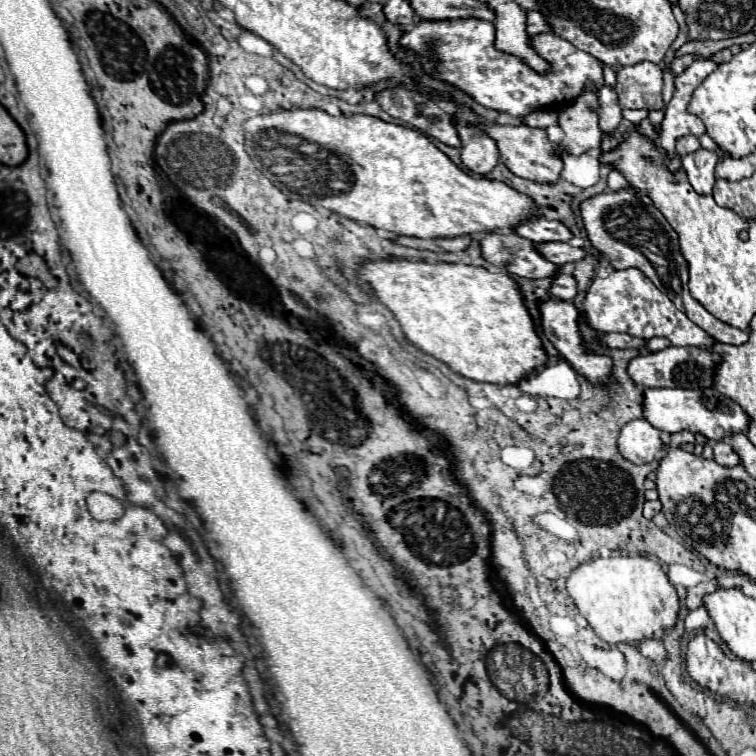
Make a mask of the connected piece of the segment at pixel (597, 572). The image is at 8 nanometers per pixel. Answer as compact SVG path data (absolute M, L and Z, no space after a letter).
M628 555L628 557L612 557L602 559L596 557L590 563L580 565L568 577L568 593L574 599L578 611L586 617L590 627L606 641L606 643L642 643L642 639L654 639L666 629L674 627L680 613L680 597L674 585L668 581L658 561L652 561L644 555Z

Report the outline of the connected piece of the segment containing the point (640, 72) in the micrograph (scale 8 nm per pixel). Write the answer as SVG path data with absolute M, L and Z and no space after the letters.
M650 61L618 69L616 91L626 109L662 109L662 69Z

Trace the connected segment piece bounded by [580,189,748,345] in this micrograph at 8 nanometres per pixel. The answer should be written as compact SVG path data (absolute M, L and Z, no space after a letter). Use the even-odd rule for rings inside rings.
M634 189L618 191L618 193L602 193L582 203L580 207L584 227L588 231L588 239L592 245L604 253L614 269L630 269L638 267L662 293L670 297L670 301L688 315L692 323L702 327L710 337L718 343L726 345L742 345L748 339L748 333L736 329L732 325L722 323L714 315L710 315L696 299L688 293L688 265L678 251L678 235L668 225L668 231L662 229L658 223L666 223L666 219L652 207L652 203L640 197ZM602 223L608 223L602 227Z

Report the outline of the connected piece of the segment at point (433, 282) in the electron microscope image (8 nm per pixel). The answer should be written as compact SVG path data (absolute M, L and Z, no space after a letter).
M388 259L388 261L372 261L372 263L366 263L360 267L360 277L366 279L378 299L394 313L394 317L398 319L398 323L402 325L402 331L406 335L406 339L418 347L420 351L444 361L452 371L468 377L468 379L474 379L474 381L486 381L486 383L494 383L494 385L518 385L522 379L526 379L530 375L530 371L546 365L548 361L548 355L542 347L542 341L538 337L538 331L536 331L536 325L532 321L532 315L524 303L524 295L520 293L520 285L504 271L488 271L484 267L474 267L474 265L460 265L460 263L426 263L426 261L398 261L398 259Z

